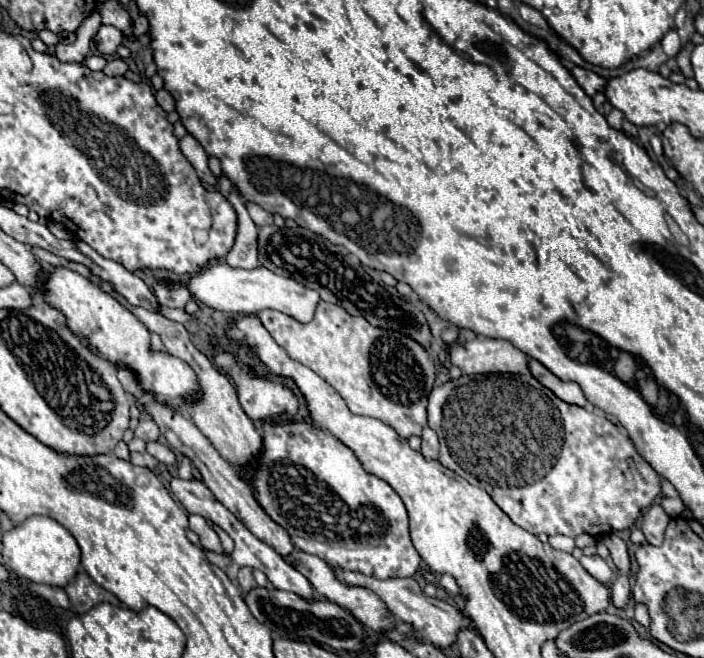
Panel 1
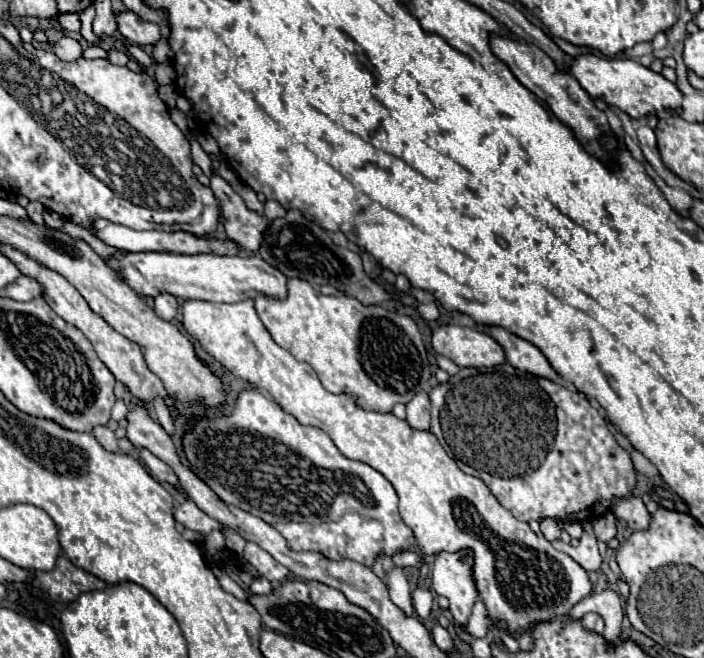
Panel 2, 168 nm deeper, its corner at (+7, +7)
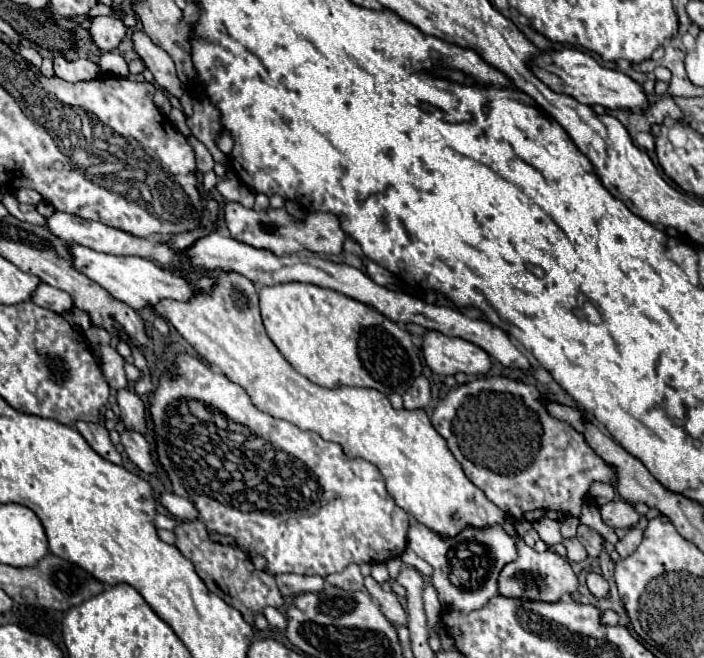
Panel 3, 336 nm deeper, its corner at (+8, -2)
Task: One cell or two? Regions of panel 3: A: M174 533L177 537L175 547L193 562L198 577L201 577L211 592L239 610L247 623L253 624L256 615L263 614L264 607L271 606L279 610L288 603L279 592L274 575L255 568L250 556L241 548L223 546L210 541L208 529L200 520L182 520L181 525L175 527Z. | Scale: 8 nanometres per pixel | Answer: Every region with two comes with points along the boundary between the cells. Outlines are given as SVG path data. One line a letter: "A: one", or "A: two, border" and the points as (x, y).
A: one

